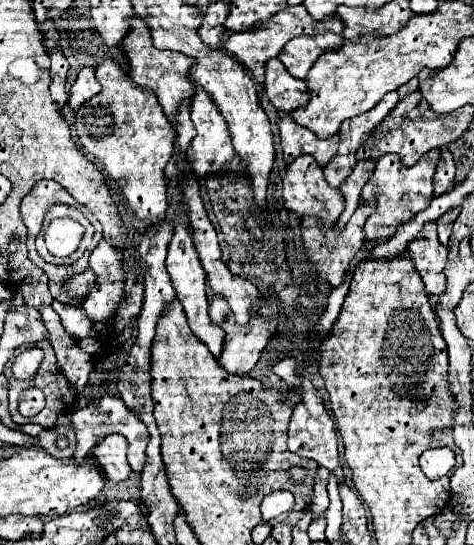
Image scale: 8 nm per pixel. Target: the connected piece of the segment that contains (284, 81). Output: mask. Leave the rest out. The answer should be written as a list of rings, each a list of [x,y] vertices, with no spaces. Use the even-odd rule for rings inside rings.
[[[270,59],[266,63],[266,83],[264,91],[270,99],[270,103],[280,111],[292,111],[296,107],[302,107],[310,99],[308,83],[302,79],[294,79],[286,67],[280,63],[280,59]]]

